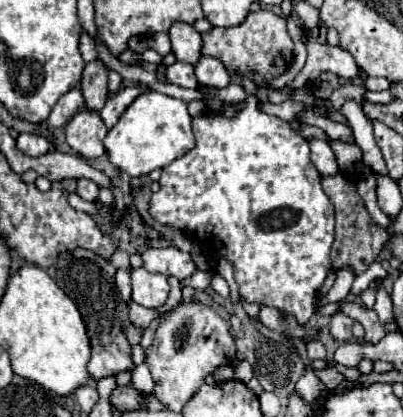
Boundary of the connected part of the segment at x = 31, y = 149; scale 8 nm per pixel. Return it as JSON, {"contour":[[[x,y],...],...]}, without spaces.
{"contour":[[[21,133],[17,137],[17,147],[29,155],[29,157],[39,157],[39,155],[45,155],[51,147],[51,143],[43,137],[43,135],[37,135],[37,133]]]}

